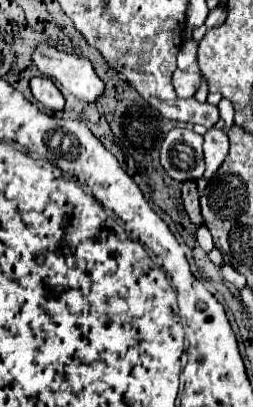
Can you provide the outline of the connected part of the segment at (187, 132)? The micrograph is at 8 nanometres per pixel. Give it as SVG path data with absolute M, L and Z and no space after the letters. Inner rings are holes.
M173 128L163 146L161 146L161 164L165 168L165 172L177 180L177 182L187 182L187 180L199 180L203 178L205 172L205 162L203 162L203 150L201 150L201 142L203 136L195 134L191 128Z

